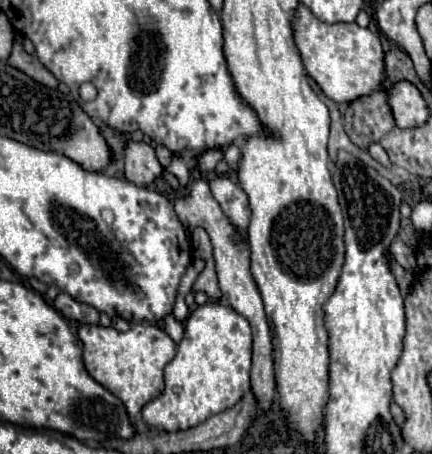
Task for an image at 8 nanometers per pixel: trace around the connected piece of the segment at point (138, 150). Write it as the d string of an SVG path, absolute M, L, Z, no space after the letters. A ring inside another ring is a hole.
M130 142L126 146L124 174L126 174L126 180L130 180L138 186L146 186L156 176L160 176L162 166L154 154L154 148L146 142Z

